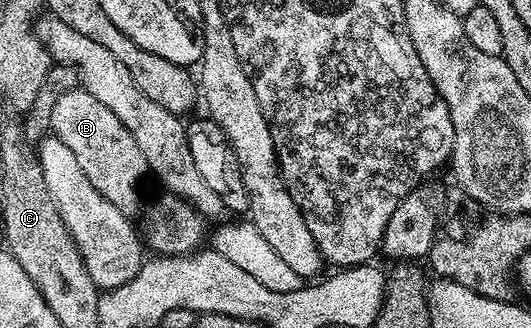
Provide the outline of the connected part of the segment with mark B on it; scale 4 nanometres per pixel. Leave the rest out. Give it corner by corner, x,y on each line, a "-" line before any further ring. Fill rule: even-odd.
78,88
59,96
59,104
55,104
53,109
51,130
56,138
67,144
67,148
71,148
87,180
91,180
91,184
95,184
95,188
115,204
115,208
130,216
142,209
140,182
147,174
143,152
139,150
139,144
135,144
135,136
123,128
115,112
99,104
99,100
86,90

